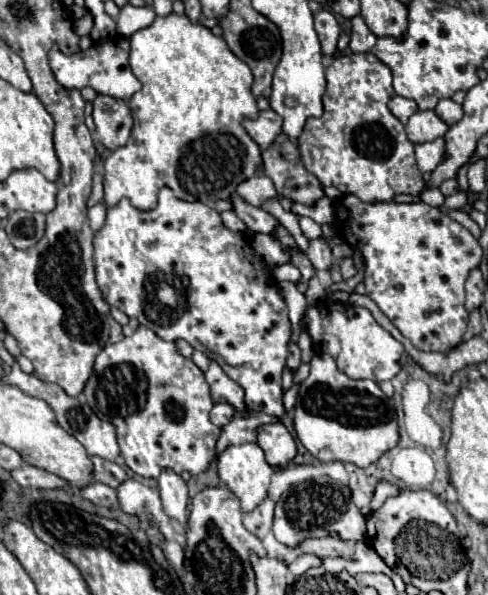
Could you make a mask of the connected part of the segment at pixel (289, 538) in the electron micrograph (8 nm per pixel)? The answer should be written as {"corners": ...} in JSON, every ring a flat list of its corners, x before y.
{"corners":[[321,476,317,480,305,480,291,486,275,506,273,534,285,546,295,546,305,538,333,536,341,540,365,540,365,516,351,500,351,492,341,482]]}

